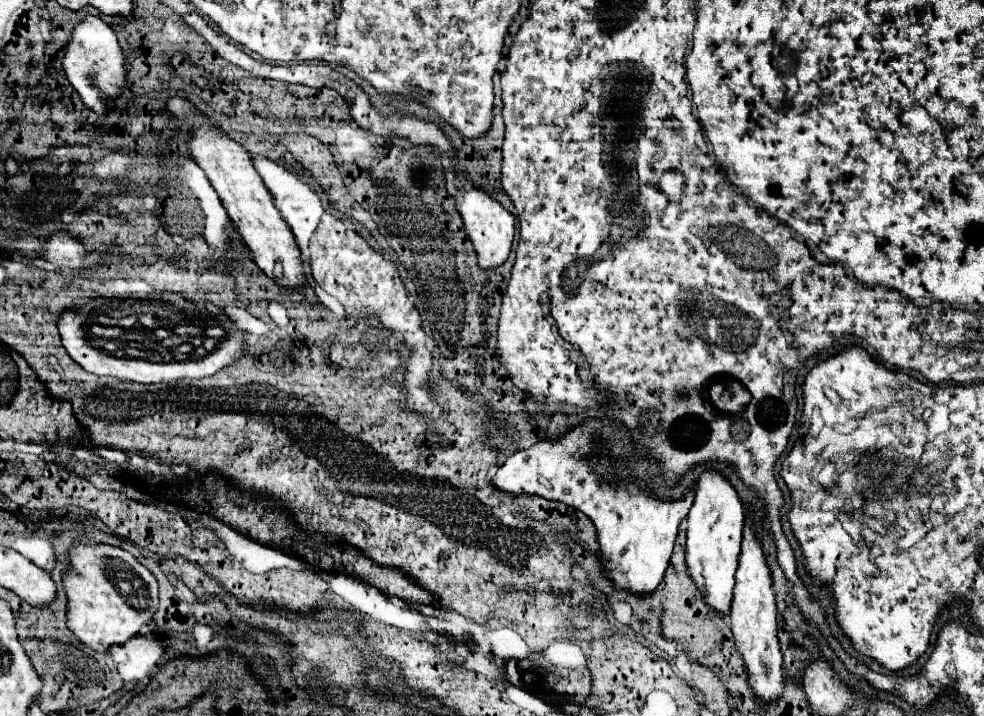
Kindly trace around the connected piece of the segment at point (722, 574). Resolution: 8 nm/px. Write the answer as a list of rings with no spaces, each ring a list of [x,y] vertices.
[[[705,471],[699,479],[699,489],[689,511],[689,535],[685,547],[685,565],[687,573],[705,597],[707,605],[713,607],[721,617],[725,617],[731,609],[735,571],[741,555],[741,539],[743,539],[743,507],[737,491],[729,485],[729,481],[713,471]]]

